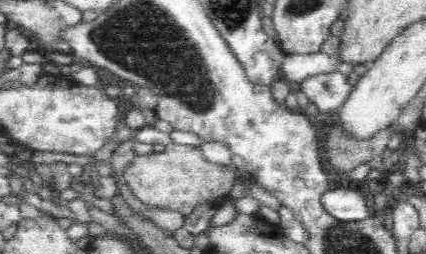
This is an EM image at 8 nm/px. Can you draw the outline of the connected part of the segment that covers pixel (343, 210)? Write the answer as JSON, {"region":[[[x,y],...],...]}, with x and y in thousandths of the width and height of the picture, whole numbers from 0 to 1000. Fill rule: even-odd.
{"region":[[[826,744],[770,748],[756,776],[756,803],[765,835],[800,878],[843,878],[869,850],[850,768]]]}

